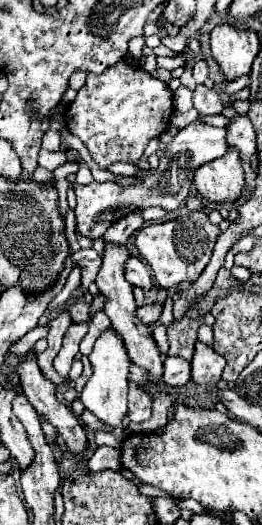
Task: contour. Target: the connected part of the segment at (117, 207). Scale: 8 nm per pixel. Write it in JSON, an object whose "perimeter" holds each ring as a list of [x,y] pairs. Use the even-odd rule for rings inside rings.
{"perimeter":[[[199,120],[189,124],[187,128],[179,130],[179,134],[165,146],[157,170],[141,170],[135,174],[137,184],[131,186],[121,186],[117,182],[93,182],[89,186],[73,184],[75,196],[77,196],[77,208],[75,208],[75,218],[77,218],[77,230],[95,240],[105,234],[105,230],[131,214],[133,210],[145,210],[151,206],[159,206],[167,212],[175,210],[179,204],[185,202],[191,182],[193,182],[193,170],[199,168],[205,162],[211,162],[215,158],[221,158],[227,152],[227,140],[225,140],[225,130],[223,128],[213,128],[207,126]]]}

